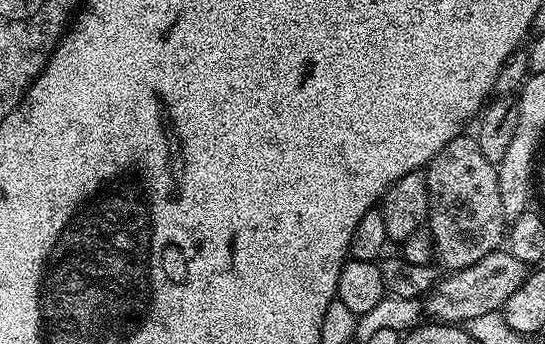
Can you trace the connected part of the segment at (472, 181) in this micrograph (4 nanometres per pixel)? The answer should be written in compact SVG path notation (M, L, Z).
M470 134L458 135L437 157L433 157L425 168L427 184L432 196L444 195L448 199L447 220L443 227L434 228L435 259L441 266L447 267L448 272L460 271L485 257L489 253L500 250L504 246L505 236L509 230L509 220L505 213L501 213L501 192L497 185L497 166L488 161L485 153L481 153L478 138L469 137Z

